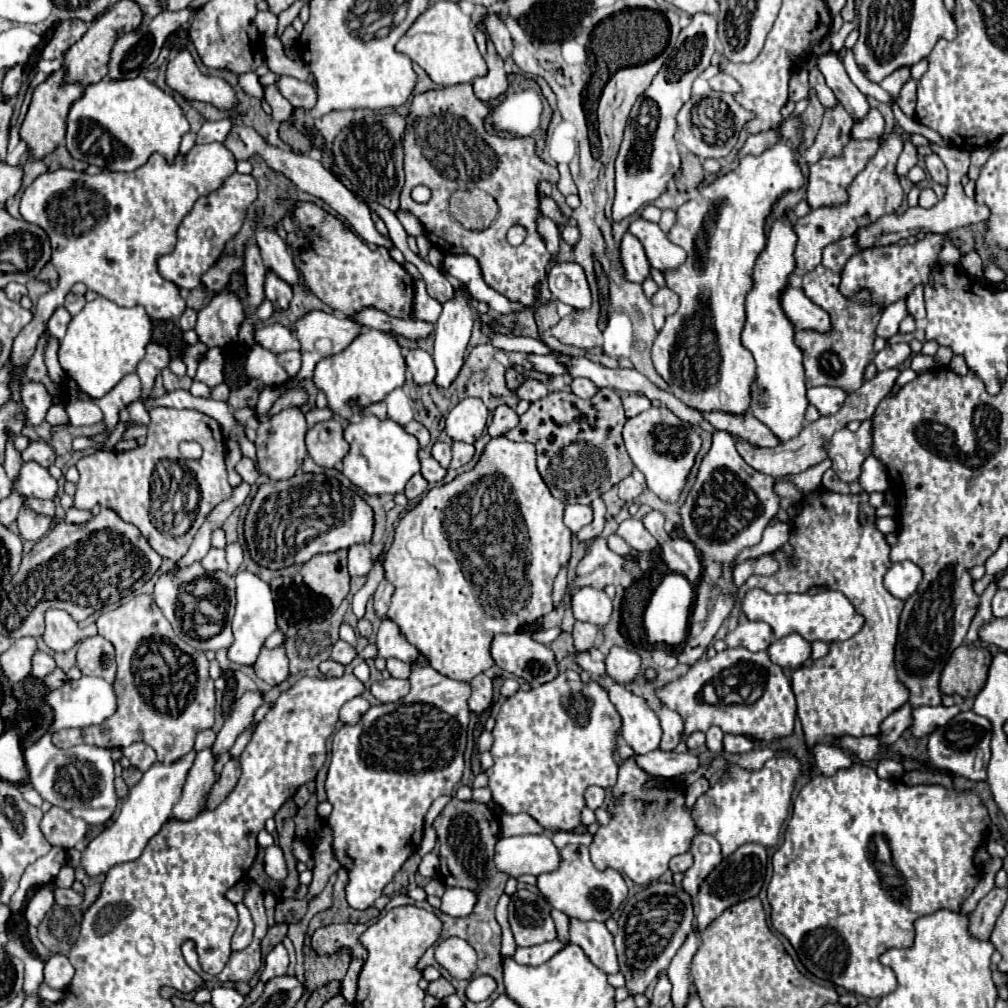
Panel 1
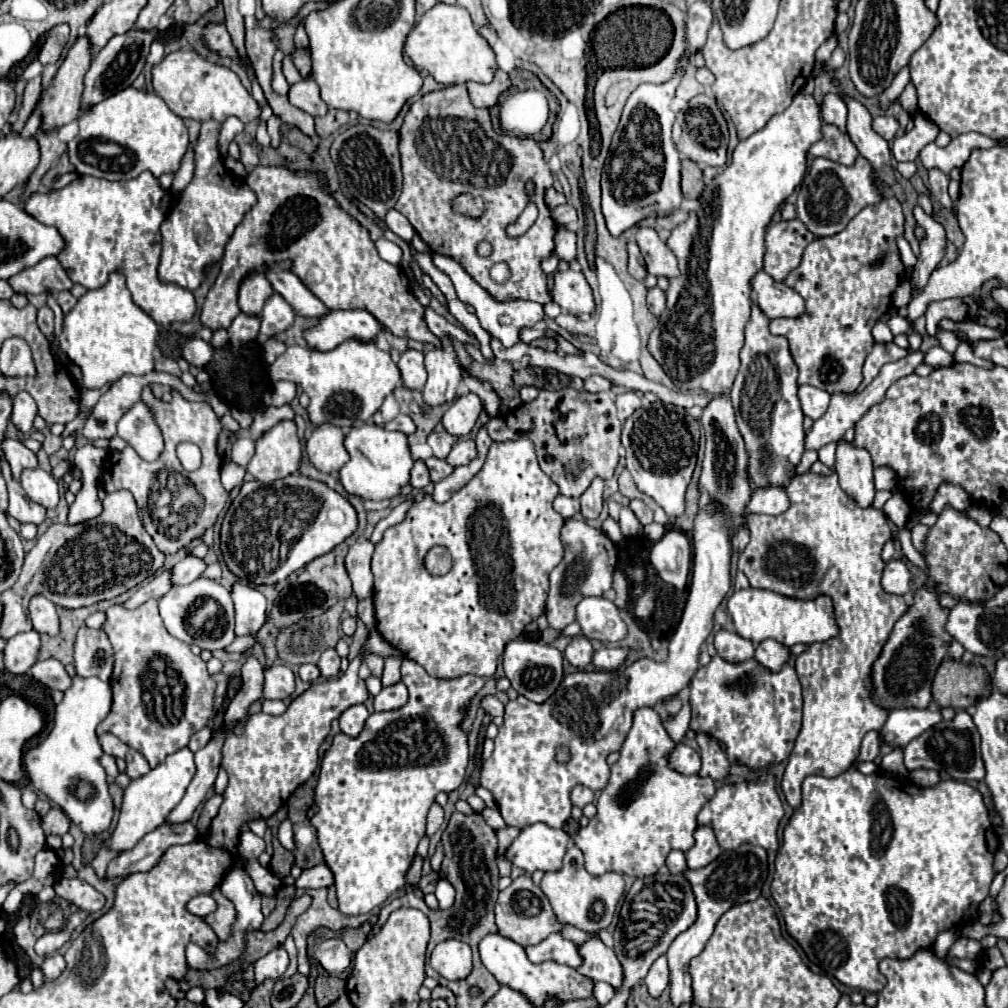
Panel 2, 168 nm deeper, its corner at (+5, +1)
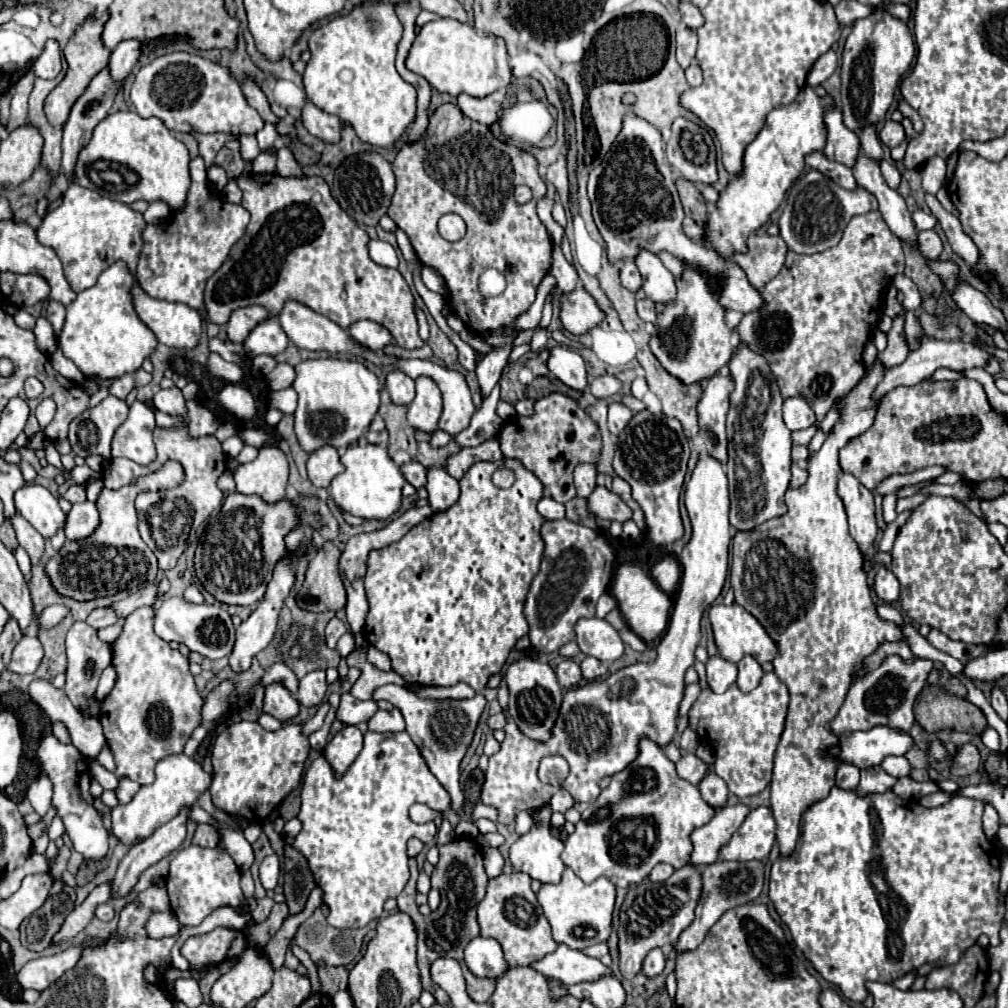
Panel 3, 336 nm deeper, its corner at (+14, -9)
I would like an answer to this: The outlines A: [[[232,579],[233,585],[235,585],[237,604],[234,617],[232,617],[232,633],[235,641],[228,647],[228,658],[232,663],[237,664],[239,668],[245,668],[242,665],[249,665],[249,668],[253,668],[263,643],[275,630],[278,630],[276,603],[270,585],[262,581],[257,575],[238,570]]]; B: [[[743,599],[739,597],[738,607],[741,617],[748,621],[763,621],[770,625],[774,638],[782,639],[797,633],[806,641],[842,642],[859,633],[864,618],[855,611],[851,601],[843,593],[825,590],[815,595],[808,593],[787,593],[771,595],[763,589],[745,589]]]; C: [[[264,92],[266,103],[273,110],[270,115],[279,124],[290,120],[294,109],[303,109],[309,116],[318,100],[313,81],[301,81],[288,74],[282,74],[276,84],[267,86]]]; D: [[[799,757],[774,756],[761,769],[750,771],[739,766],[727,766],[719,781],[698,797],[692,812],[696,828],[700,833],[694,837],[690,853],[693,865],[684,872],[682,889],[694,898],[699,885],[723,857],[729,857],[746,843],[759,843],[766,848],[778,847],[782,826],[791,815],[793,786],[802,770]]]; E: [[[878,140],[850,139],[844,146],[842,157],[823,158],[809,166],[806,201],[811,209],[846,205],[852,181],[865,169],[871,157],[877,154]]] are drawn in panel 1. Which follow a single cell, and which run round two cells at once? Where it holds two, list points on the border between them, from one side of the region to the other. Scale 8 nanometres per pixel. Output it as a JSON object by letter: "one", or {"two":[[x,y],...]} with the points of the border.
{"A":"one","B":"one","C":{"two":[[276,83],[280,93],[294,108]]},"D":{"two":[[700,833],[706,832],[710,834],[718,842],[723,856]]},"E":"one"}

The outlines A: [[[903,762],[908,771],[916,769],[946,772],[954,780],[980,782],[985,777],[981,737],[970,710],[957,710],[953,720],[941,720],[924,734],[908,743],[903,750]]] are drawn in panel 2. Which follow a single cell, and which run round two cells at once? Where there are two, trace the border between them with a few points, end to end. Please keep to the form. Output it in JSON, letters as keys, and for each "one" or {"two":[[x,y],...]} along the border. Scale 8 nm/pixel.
{"A":"one"}

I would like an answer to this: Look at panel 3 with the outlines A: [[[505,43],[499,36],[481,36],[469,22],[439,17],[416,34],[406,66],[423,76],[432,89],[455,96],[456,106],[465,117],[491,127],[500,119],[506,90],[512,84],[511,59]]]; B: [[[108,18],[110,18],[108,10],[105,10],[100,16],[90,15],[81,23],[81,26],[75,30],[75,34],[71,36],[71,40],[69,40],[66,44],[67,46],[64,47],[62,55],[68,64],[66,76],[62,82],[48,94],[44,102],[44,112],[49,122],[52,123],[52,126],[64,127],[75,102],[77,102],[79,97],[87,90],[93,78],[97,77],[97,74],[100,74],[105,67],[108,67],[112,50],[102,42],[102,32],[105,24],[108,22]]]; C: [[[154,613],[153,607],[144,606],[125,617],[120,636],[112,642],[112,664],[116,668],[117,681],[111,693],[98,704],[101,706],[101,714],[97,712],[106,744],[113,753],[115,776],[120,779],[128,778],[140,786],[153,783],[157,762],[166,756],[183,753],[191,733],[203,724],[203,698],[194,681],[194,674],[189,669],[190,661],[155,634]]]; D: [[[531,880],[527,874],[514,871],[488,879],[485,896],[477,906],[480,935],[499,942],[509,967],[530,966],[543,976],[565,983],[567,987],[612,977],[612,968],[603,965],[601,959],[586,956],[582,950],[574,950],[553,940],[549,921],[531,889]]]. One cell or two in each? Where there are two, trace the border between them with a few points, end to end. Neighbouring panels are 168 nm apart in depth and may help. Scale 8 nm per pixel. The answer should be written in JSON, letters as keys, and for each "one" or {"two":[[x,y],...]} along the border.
{"A":{"two":[[506,89],[496,89],[483,97],[475,97],[463,92],[456,97]]},"B":"one","C":"one","D":{"two":[[558,943],[553,951],[546,953],[529,965]]}}

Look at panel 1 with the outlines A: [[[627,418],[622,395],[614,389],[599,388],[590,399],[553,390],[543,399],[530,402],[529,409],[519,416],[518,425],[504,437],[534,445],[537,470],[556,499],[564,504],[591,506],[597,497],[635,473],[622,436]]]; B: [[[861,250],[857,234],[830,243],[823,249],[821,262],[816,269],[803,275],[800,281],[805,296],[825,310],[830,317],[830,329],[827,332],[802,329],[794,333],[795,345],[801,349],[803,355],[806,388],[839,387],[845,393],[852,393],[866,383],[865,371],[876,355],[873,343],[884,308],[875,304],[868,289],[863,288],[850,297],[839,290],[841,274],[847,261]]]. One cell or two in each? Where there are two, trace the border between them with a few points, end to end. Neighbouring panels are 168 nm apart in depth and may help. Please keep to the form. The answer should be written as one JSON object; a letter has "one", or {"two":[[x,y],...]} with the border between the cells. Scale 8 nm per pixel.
{"A":"one","B":"one"}

